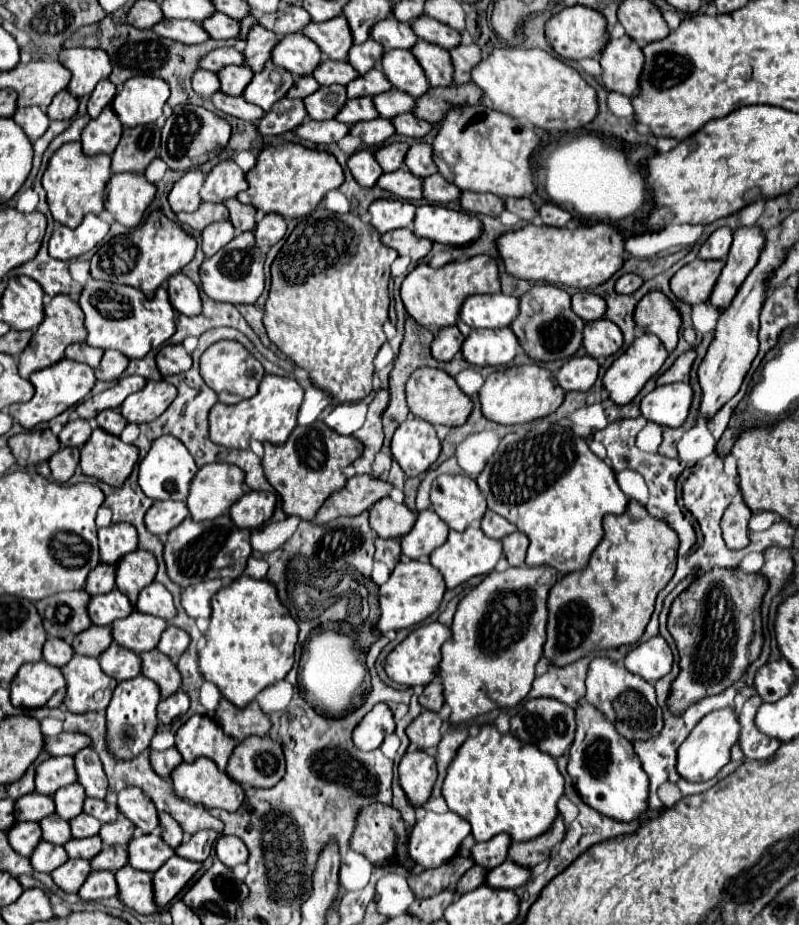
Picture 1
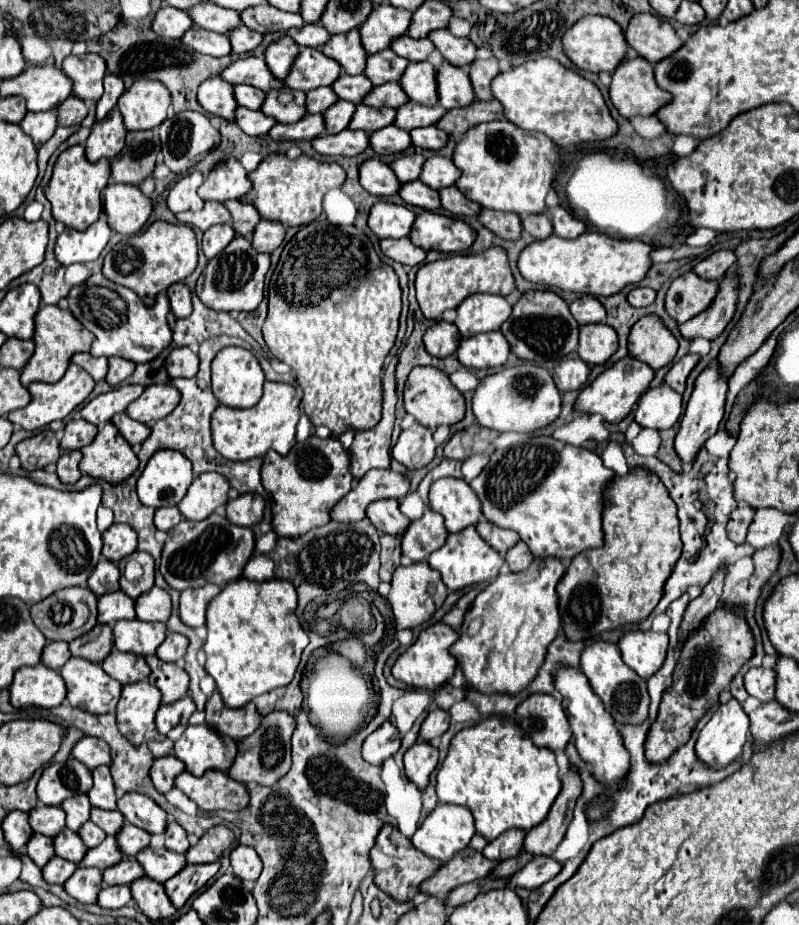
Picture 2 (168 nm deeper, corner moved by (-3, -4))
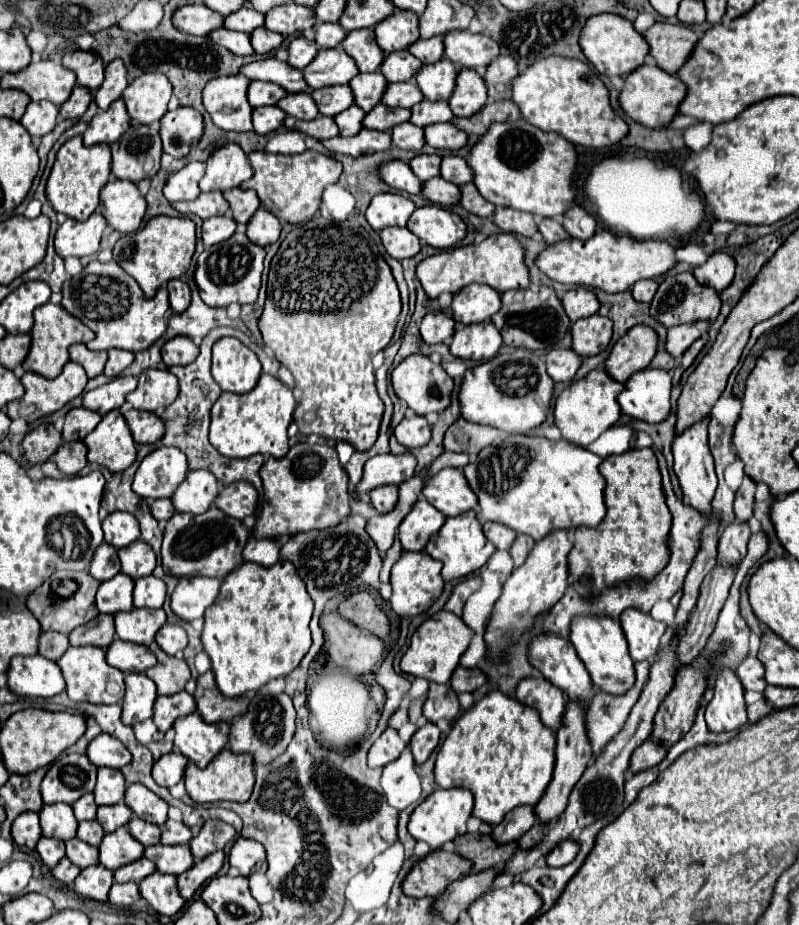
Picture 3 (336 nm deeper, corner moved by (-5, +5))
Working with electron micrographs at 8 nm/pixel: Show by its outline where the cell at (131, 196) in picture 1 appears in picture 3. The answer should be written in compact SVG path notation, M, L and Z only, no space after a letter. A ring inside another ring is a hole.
M112 179L102 187L100 201L106 211L106 221L120 233L134 233L146 213L146 199L138 191L136 183Z

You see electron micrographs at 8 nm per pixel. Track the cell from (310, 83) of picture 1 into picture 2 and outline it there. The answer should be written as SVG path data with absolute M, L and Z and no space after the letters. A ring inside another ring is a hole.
M316 88L314 92L306 94L306 106L310 114L324 114L330 104L336 104L338 96L332 88Z

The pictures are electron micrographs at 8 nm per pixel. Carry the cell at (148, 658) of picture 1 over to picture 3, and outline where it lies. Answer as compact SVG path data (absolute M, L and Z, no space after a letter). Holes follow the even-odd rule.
M156 643L150 645L150 651L158 657L158 663L146 671L146 675L156 683L158 695L174 695L184 689L190 679L190 669L184 659L166 655Z

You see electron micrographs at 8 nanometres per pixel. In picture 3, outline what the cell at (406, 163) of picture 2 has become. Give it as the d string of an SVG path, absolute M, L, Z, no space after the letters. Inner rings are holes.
M420 153L416 157L410 159L410 169L414 171L414 175L420 181L426 181L430 177L436 177L440 173L440 155L428 155L428 153Z

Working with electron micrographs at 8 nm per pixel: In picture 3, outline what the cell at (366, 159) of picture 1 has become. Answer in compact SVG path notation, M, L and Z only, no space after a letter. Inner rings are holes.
M388 161L388 163L378 165L378 175L386 185L390 185L390 187L394 187L398 191L420 195L422 181L416 179L412 169L404 161Z

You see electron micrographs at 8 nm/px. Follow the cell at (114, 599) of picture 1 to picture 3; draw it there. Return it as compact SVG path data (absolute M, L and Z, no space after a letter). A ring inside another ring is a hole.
M124 573L104 581L96 593L96 605L100 613L116 613L116 611L130 611L134 609L132 601L134 579L128 579Z

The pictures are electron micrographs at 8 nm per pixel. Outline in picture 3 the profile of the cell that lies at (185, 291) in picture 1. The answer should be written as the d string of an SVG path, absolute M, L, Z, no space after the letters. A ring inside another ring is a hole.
M172 279L168 281L168 291L170 291L170 307L174 309L174 313L186 311L190 303L190 287L180 279Z

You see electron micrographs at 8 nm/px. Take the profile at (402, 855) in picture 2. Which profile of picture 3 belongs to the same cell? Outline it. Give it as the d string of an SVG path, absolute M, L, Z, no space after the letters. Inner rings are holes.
M430 851L412 865L410 873L402 881L402 891L408 897L436 897L452 881L468 875L470 867L472 865L466 863L466 859L452 851Z

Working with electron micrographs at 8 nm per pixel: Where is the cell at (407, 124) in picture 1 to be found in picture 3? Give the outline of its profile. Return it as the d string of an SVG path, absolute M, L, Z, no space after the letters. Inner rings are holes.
M434 123L434 125L428 125L424 129L426 133L426 143L434 149L460 149L468 135L456 127L452 127L452 123Z

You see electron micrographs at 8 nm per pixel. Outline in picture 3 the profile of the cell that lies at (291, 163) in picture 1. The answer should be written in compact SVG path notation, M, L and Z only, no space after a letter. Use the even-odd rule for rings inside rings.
M254 151L248 155L254 169L252 179L242 183L242 189L254 189L264 209L274 213L286 223L306 223L320 209L320 195L326 185L336 183L342 175L342 163L320 155L316 151L304 151L298 155L274 155L266 151Z

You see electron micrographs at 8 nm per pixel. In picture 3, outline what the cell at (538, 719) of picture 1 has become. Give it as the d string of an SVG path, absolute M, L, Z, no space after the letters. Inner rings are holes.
M522 679L520 687L516 687L516 699L526 707L536 709L542 723L552 731L558 731L558 727L562 725L566 699L556 685L548 683L548 679Z

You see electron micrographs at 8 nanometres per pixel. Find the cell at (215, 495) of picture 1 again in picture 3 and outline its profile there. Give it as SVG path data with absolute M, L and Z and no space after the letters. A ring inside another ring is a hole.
M204 469L190 471L172 495L172 503L176 511L188 511L188 513L200 513L208 511L208 507L218 497L218 479Z

